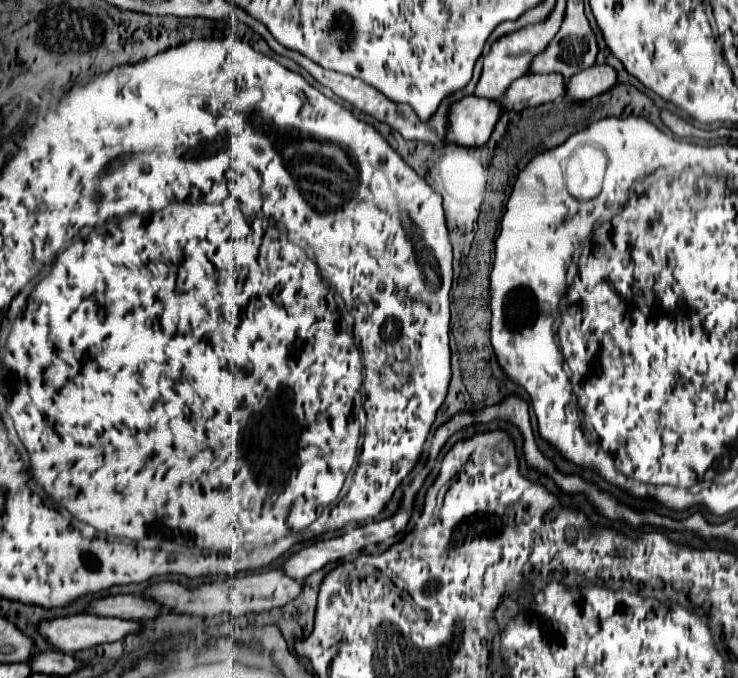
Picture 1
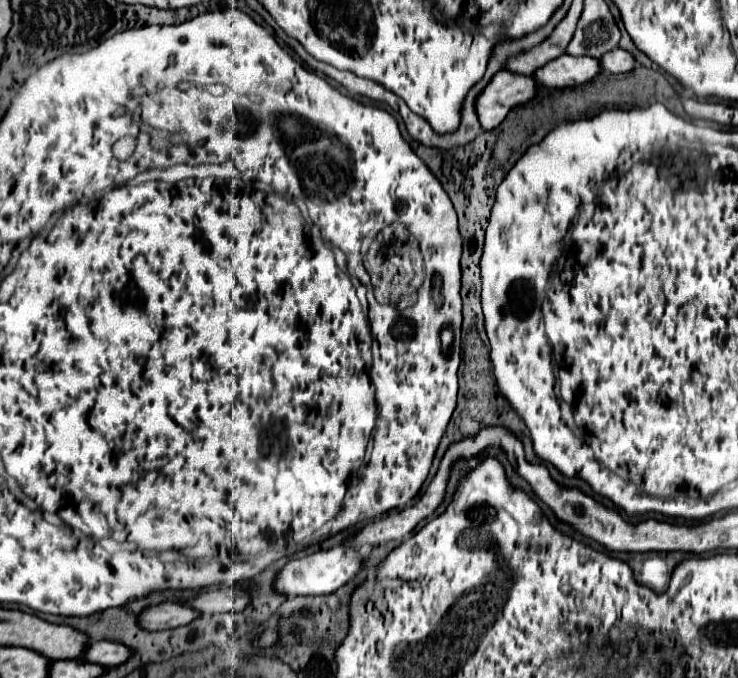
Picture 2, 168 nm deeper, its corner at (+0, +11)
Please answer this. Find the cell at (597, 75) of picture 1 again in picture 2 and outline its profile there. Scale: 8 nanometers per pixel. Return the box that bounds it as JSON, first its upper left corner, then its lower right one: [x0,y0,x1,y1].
[600,47,634,73]

